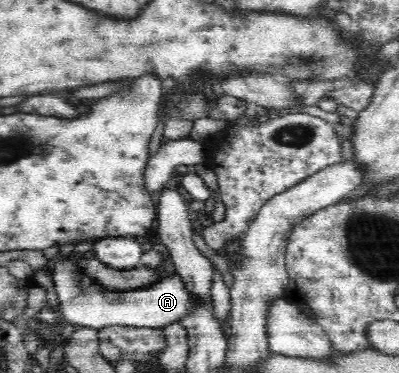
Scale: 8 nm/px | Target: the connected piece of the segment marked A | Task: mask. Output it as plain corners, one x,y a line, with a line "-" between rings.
70,252
54,265
52,274
54,287
58,295
58,310
49,311
57,314
54,323
46,323
44,330
23,329
24,346
34,355
39,348
46,348
45,344
60,333
65,324
81,325
95,329
104,327
137,327
164,328
181,320
197,307
197,298
186,288
183,280
176,274
168,279
158,280
156,284
135,292
109,292
93,282
90,277
76,275
78,269
71,264
71,260
84,259
82,254

